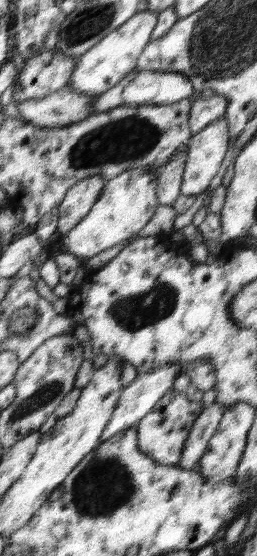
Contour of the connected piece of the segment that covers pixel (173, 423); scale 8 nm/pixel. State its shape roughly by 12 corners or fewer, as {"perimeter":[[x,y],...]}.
{"perimeter":[[168,391],[135,425],[140,452],[179,467],[203,408]]}

